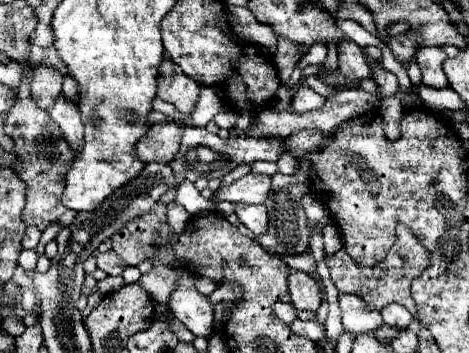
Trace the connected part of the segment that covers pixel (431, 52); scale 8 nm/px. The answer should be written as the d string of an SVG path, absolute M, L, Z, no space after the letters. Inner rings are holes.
M424 46L418 56L418 66L422 70L422 82L430 88L448 88L448 80L442 70L442 62L446 60L446 52L436 46Z

